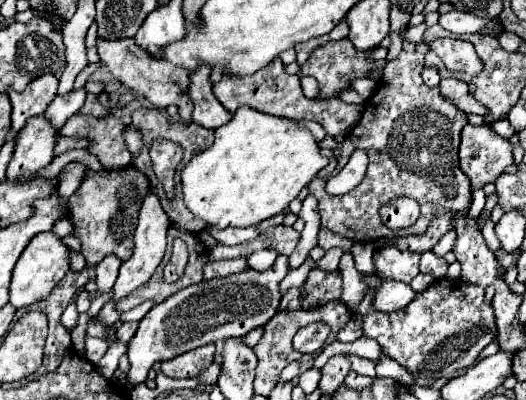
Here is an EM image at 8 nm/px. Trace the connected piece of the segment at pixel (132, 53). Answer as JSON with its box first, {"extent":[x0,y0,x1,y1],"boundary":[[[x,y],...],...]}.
{"extent":[98,38,193,122],"boundary":[[[98,38],[98,54],[100,60],[108,66],[108,70],[114,74],[116,80],[120,80],[126,88],[132,88],[140,94],[144,94],[156,108],[166,108],[170,104],[178,106],[178,114],[184,122],[190,122],[190,114],[193,111],[193,103],[190,100],[188,86],[190,78],[188,72],[172,72],[164,60],[152,58],[144,48],[134,44],[134,38],[122,38],[122,40],[100,40]]]}

